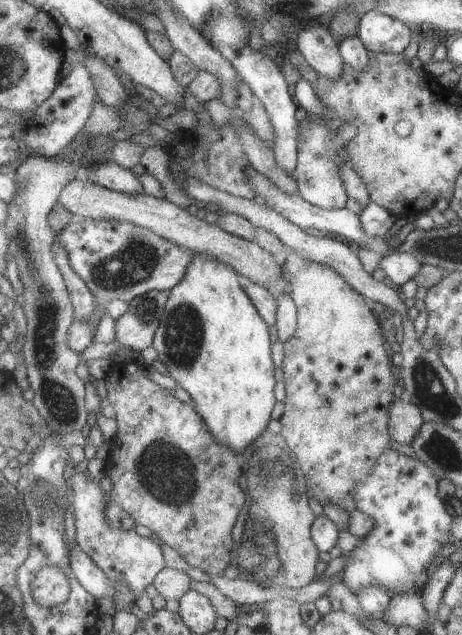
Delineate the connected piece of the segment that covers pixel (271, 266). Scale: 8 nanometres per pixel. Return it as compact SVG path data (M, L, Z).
M81 176L63 189L59 203L64 204L78 219L119 219L155 231L179 246L188 247L193 253L207 253L229 263L241 276L249 277L277 296L291 294L290 284L284 275L284 265L279 264L259 243L224 231L219 225L204 221L201 215L189 208L177 206L169 199L160 199L145 193L129 194L114 191Z

